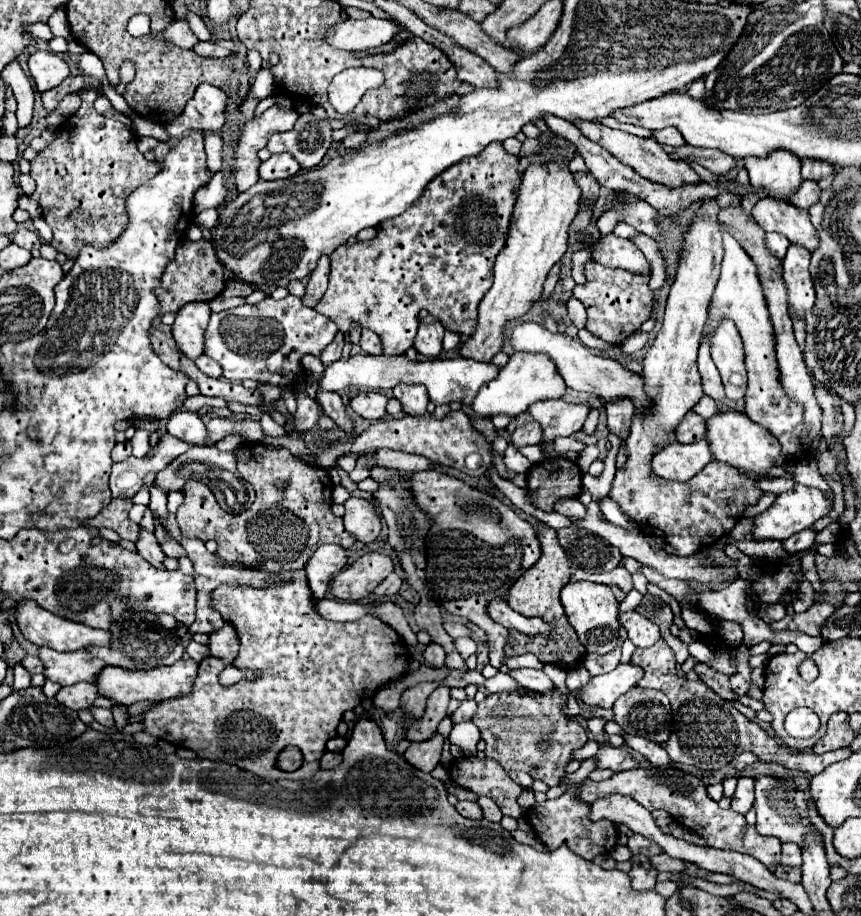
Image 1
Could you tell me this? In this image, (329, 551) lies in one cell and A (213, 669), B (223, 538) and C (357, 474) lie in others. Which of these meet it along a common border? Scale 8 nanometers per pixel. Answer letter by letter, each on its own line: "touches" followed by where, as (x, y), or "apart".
A: touches (309, 584)
B: touches (319, 546)
C: apart

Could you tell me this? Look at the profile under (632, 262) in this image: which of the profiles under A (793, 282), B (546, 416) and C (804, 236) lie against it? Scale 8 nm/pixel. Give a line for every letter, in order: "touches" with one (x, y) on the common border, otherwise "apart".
A: apart
B: apart
C: apart

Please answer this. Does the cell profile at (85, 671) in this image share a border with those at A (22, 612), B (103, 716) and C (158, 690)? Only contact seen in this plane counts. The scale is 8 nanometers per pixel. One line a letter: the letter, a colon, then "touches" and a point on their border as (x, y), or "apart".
A: touches (62, 651)
B: apart
C: touches (99, 673)

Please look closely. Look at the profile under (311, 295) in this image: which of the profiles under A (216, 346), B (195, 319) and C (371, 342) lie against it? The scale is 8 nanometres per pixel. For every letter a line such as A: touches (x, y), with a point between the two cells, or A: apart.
A: touches (305, 304)
B: apart
C: apart

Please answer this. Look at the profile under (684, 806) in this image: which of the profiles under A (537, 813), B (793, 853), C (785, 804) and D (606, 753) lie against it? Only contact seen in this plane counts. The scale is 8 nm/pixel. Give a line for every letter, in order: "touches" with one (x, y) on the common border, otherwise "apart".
A: touches (580, 797)
B: touches (780, 853)
C: touches (766, 835)
D: touches (626, 769)

